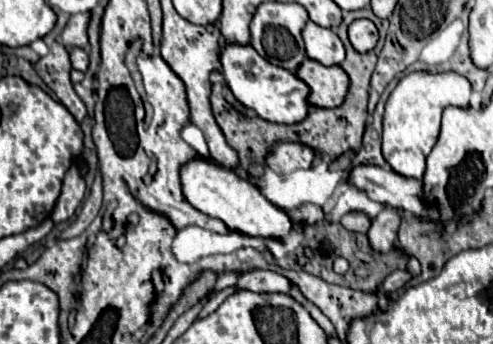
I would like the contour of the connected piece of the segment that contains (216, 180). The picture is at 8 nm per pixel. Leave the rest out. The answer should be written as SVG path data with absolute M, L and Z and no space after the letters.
M192 159L180 167L180 181L186 201L198 211L224 221L230 231L264 239L286 239L292 231L290 217L276 205L270 205L250 177L240 175L232 167L224 167L212 159Z

